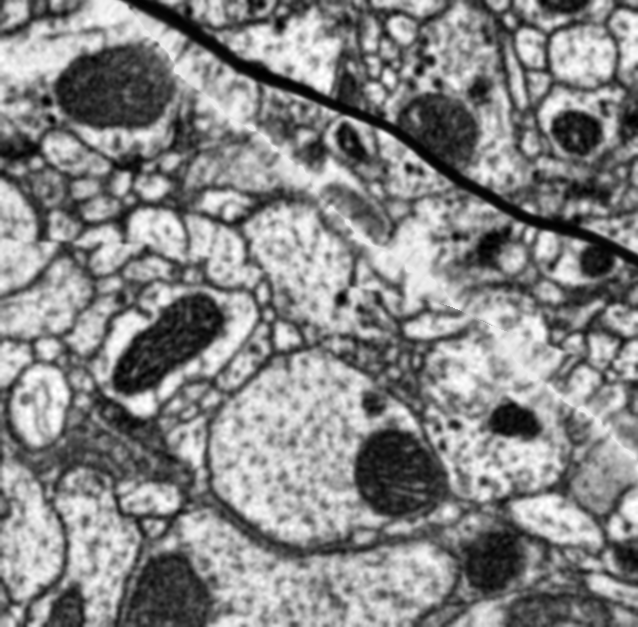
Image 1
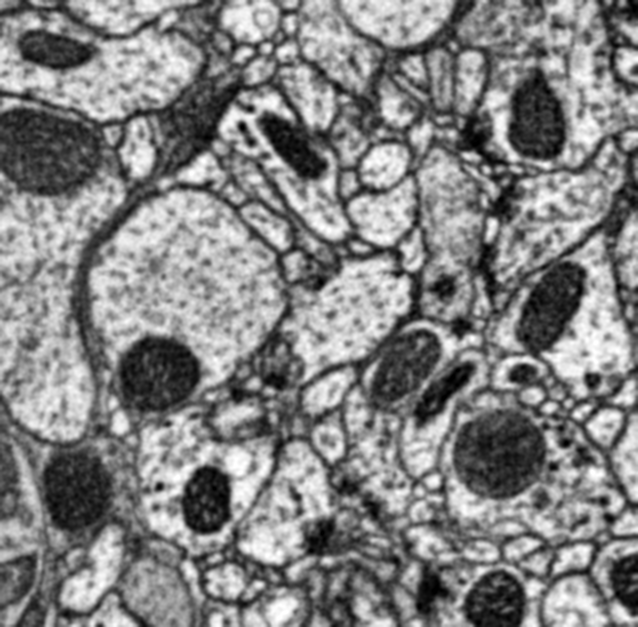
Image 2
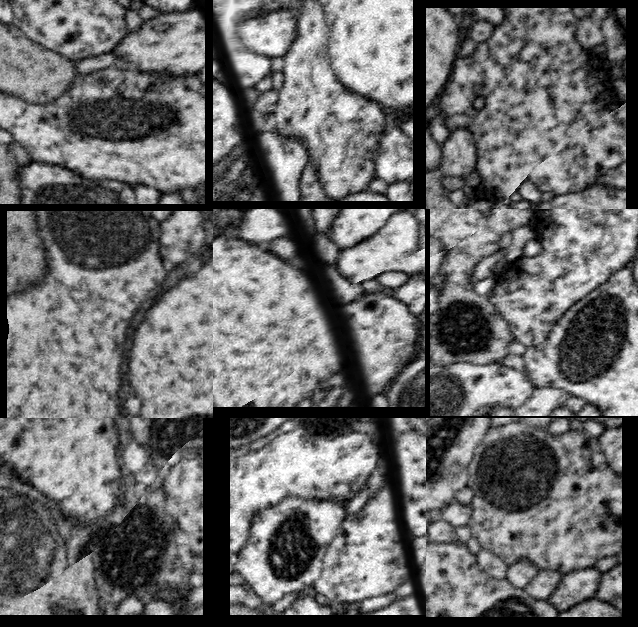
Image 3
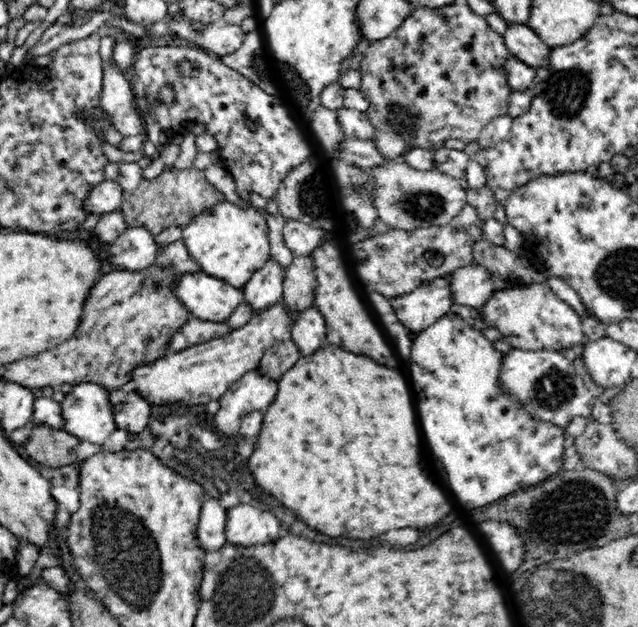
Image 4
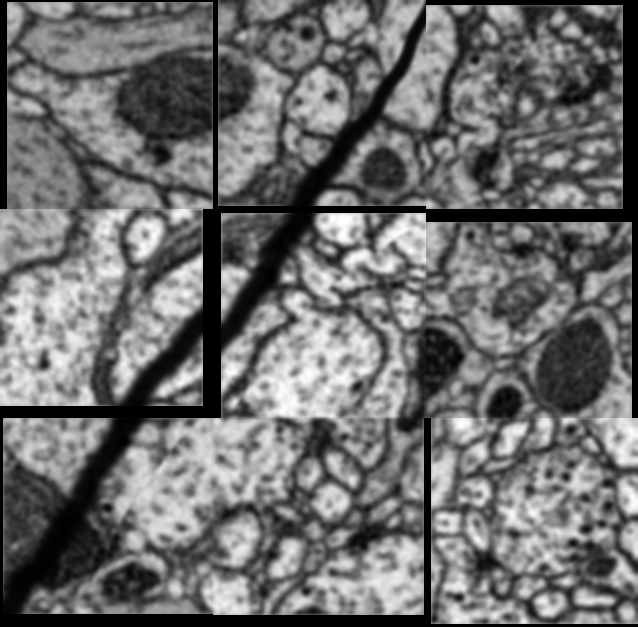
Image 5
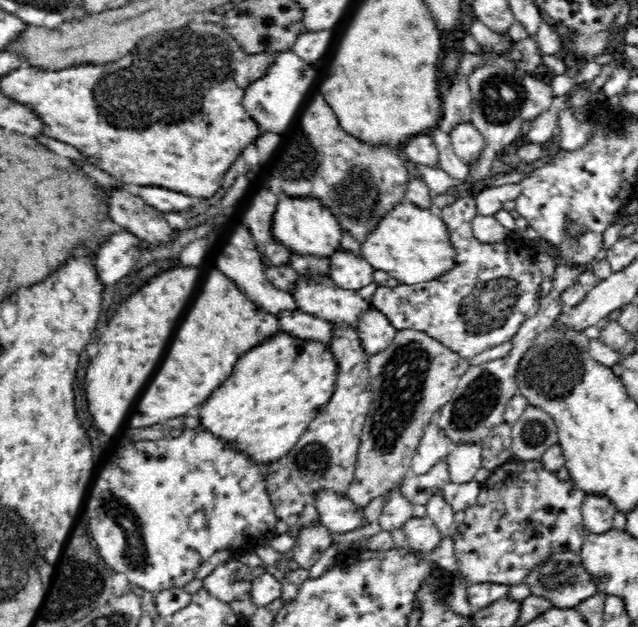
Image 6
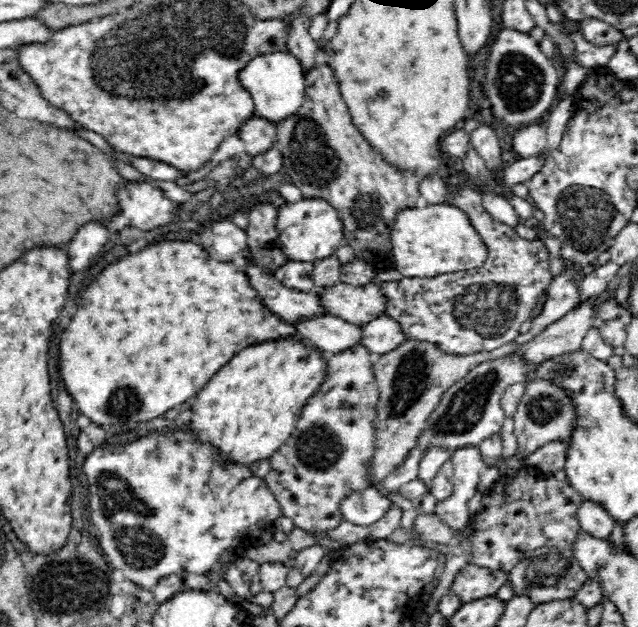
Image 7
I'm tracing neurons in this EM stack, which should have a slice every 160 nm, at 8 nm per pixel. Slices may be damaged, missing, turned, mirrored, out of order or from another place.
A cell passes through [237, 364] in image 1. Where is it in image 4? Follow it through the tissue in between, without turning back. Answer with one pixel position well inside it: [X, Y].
[276, 360]

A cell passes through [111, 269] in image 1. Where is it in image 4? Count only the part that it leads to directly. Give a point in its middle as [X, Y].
[134, 248]

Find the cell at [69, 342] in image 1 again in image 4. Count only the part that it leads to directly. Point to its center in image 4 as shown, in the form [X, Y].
[201, 373]

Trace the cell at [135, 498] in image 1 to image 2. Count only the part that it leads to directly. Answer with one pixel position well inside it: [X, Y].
[138, 159]

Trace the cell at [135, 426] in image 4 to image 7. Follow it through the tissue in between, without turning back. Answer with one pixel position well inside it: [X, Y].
[258, 134]

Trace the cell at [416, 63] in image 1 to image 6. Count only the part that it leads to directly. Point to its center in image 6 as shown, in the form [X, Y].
[524, 513]

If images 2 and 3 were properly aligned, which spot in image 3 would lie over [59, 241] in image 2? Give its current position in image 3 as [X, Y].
[103, 308]

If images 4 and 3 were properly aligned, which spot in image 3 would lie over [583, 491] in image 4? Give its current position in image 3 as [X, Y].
[150, 586]

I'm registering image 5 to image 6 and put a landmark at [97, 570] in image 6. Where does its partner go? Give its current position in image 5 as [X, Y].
[96, 550]

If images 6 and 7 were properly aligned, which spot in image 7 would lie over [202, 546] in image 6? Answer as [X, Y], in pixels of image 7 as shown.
[208, 530]

